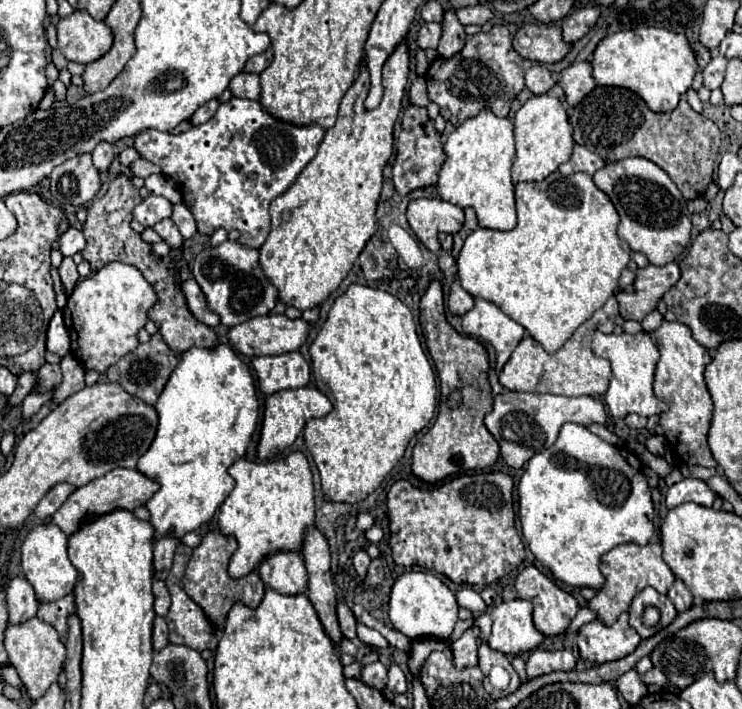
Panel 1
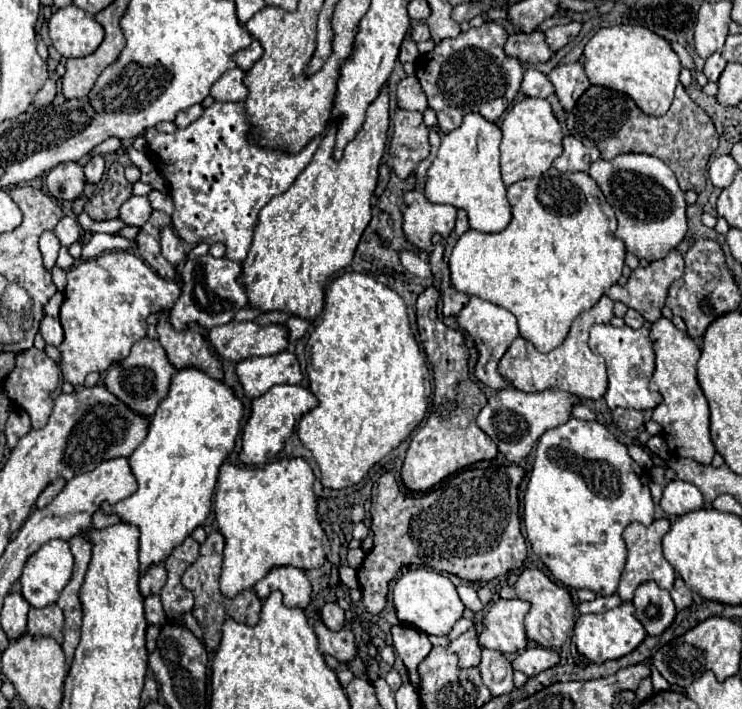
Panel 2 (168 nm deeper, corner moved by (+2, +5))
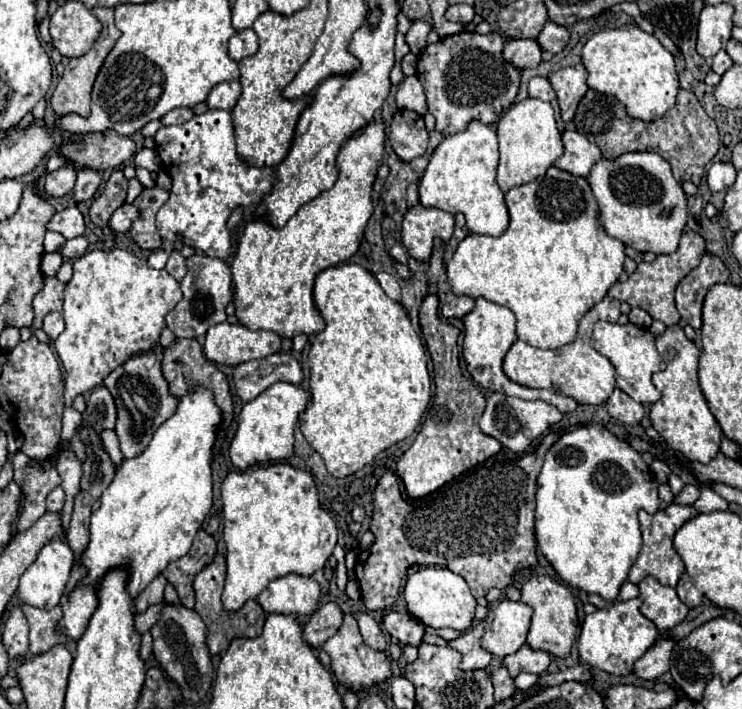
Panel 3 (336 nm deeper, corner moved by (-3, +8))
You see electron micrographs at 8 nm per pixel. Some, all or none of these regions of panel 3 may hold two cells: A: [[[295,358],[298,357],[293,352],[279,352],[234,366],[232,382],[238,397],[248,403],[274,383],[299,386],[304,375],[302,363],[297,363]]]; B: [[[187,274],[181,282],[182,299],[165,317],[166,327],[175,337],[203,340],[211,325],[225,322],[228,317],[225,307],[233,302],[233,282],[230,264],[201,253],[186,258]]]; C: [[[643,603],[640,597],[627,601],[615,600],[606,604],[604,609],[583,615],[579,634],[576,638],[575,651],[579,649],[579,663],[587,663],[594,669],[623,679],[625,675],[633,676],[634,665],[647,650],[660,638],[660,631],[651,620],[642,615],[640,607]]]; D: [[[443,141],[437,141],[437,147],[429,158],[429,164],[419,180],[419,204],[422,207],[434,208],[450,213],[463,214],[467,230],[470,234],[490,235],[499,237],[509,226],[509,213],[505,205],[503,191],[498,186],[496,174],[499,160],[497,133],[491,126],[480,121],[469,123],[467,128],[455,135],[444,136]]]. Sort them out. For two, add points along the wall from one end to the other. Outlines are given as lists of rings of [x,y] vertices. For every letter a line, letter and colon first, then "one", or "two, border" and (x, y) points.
A: one
B: one
C: one
D: one

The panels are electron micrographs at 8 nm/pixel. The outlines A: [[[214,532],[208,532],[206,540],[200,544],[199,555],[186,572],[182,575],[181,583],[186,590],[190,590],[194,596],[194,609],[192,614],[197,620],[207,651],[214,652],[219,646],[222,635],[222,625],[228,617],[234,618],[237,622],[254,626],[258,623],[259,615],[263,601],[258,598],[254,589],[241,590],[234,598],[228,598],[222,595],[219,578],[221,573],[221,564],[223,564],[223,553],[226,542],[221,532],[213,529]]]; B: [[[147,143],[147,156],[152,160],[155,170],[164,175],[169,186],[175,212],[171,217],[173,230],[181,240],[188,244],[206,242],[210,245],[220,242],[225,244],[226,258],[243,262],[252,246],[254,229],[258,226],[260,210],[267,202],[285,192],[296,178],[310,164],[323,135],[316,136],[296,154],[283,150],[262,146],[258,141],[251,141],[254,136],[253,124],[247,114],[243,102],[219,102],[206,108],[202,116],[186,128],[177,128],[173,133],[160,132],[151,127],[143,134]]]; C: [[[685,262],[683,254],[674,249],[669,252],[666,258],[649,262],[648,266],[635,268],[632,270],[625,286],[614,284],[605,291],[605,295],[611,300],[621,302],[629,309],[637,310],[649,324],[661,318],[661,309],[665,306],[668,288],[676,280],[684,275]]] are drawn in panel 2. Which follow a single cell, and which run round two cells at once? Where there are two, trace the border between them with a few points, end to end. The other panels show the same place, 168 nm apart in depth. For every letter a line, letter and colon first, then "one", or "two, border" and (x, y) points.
A: one
B: one
C: one

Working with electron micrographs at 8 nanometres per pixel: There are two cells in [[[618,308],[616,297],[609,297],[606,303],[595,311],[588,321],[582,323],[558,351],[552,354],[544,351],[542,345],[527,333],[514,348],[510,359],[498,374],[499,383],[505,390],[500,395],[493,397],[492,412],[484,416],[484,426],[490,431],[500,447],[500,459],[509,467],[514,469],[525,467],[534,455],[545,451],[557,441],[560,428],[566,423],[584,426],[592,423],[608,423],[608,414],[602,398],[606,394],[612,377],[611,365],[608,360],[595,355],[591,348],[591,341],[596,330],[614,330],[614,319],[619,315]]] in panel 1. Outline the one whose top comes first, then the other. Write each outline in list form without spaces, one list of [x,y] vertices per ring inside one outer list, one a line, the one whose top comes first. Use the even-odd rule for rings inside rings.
[[[609,297],[606,303],[595,311],[588,321],[582,323],[558,351],[552,354],[544,351],[542,345],[526,333],[499,372],[499,383],[505,390],[514,392],[548,393],[567,397],[588,395],[602,399],[612,377],[611,365],[608,360],[595,355],[591,348],[591,341],[596,330],[614,330],[614,319],[619,315],[618,308],[616,297]]]
[[[504,390],[493,397],[492,412],[484,416],[484,426],[490,431],[500,447],[500,459],[509,467],[521,469],[539,452],[545,451],[557,441],[560,428],[566,423],[588,426],[592,423],[608,423],[604,401],[581,395],[527,393]]]

